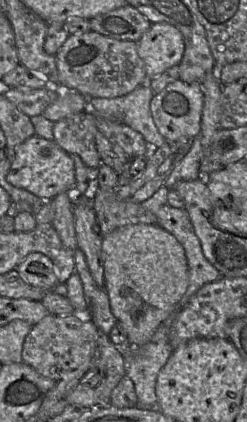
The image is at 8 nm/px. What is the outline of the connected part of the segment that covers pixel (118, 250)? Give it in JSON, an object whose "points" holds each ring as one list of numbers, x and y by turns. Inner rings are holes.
{"points":[[126,225,104,236,102,263,104,288,112,314,125,330,126,344,132,347,145,345,174,311,188,288,189,271,183,246,158,225]]}

